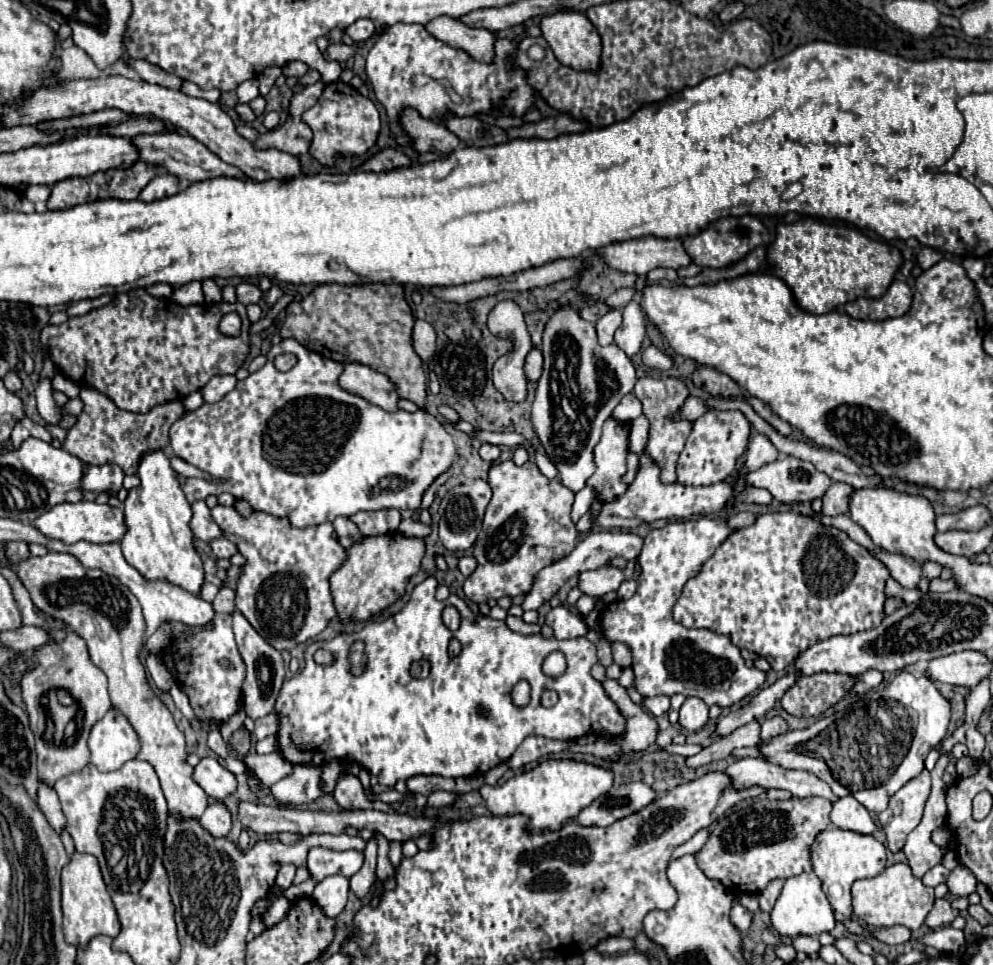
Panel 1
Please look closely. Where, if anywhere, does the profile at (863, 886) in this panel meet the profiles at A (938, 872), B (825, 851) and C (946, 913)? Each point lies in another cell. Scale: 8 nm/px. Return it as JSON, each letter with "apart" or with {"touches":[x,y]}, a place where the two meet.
{"A":{"touches":[925,884]},"B":{"touches":[858,880]},"C":{"touches":[929,911]}}

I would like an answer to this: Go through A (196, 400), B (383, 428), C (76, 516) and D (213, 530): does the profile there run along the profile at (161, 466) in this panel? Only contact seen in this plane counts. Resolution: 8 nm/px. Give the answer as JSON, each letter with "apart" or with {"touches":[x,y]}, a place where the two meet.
{"A":"apart","B":{"touches":[184,494]},"C":{"touches":[125,523]},"D":{"touches":[190,520]}}

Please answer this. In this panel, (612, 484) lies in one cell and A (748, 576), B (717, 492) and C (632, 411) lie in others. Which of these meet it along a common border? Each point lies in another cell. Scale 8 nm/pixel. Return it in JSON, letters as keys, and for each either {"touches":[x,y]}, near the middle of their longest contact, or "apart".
{"A":"apart","B":{"touches":[618,498]},"C":{"touches":[620,420]}}

